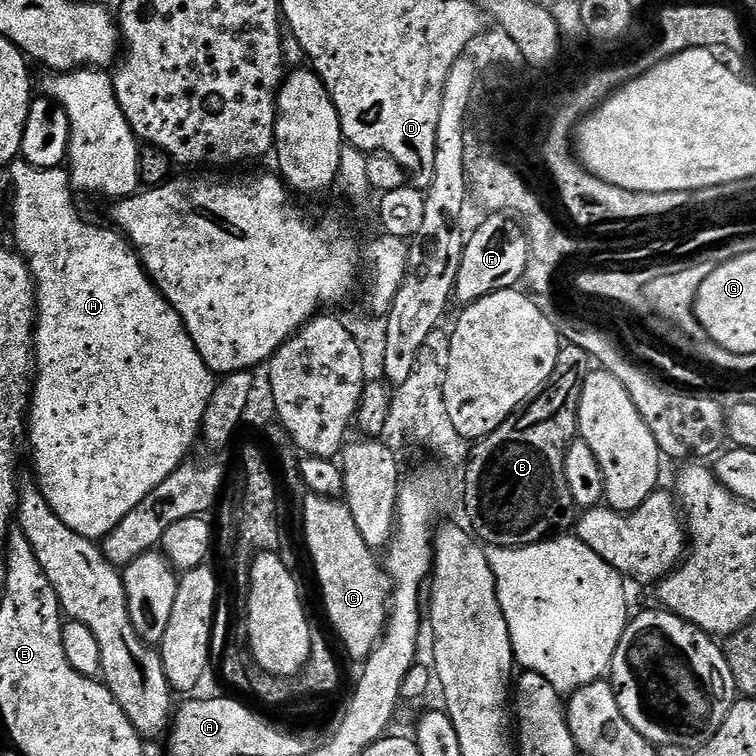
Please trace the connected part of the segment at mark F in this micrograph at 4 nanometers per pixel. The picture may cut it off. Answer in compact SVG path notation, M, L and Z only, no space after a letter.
M488 214L483 218L485 220L477 226L476 233L467 237L461 254L454 296L464 306L503 288L516 288L528 270L530 253L524 225L508 214Z

